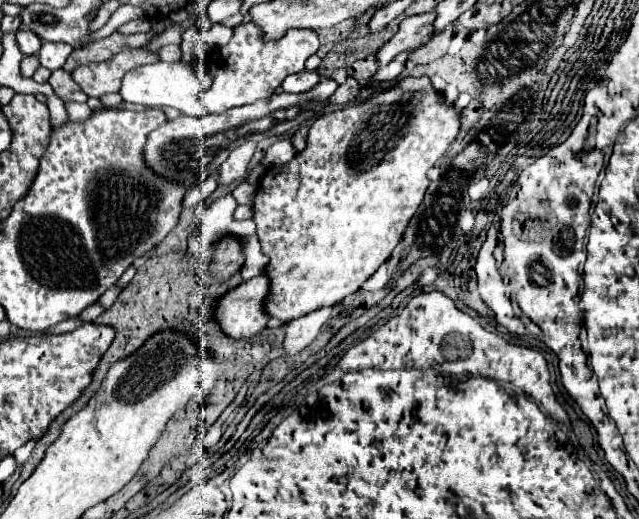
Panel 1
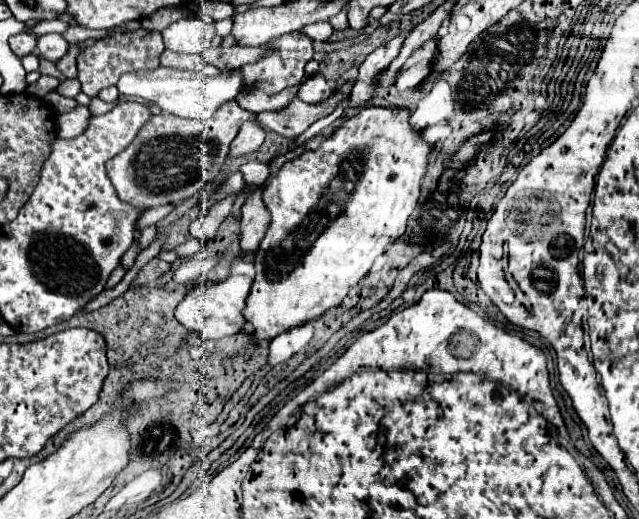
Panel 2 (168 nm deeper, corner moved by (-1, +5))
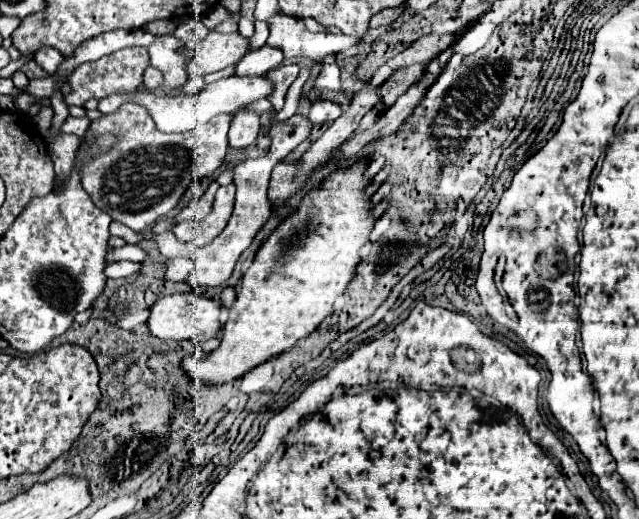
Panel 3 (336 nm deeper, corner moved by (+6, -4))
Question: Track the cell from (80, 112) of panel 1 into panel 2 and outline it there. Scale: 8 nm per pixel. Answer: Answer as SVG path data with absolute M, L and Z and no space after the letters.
M78 106L76 110L68 112L68 114L60 114L56 118L56 134L58 138L74 138L78 134L82 134L86 130L86 124L88 124L88 118L90 118L90 112L86 106Z

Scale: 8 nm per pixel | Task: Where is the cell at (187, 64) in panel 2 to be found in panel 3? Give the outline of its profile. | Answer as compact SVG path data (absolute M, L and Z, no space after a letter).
M147 67L147 69L145 69L145 83L143 83L143 85L149 87L149 89L161 87L161 85L163 85L163 71L159 71L159 69L155 69L155 67Z

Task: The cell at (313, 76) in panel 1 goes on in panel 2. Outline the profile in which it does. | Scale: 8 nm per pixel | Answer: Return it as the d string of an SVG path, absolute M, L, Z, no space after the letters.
M314 74L302 84L302 88L298 92L298 98L302 102L308 102L308 104L318 104L322 100L328 100L332 94L334 94L334 88L324 80L324 76Z

